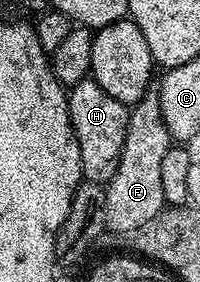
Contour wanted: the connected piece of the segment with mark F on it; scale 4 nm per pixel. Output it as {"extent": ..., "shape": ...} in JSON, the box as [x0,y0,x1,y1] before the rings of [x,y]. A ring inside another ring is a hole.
{"extent":[104,96,174,234],"shape":[[[146,96],[131,107],[126,128],[126,140],[118,164],[118,172],[106,184],[106,208],[104,225],[116,234],[125,234],[134,228],[142,228],[146,220],[154,220],[166,203],[162,196],[162,156],[174,145],[172,133],[162,120],[160,99]]]}

